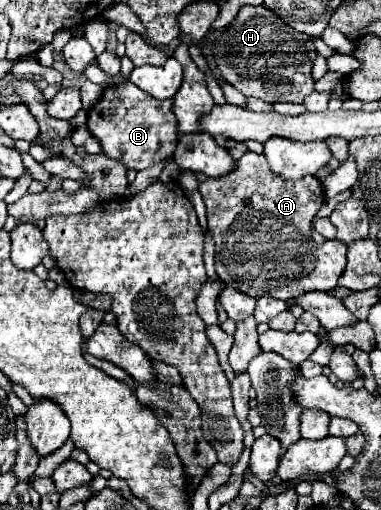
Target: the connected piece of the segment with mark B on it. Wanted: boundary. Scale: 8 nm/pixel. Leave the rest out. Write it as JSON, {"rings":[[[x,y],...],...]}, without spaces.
{"rings":[[[130,81],[102,93],[100,101],[88,111],[88,129],[100,141],[102,153],[136,171],[170,157],[178,143],[178,121],[172,113],[172,101],[154,99]]]}

